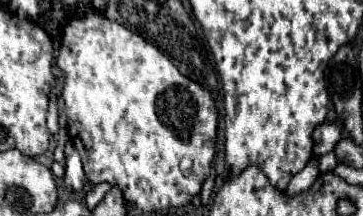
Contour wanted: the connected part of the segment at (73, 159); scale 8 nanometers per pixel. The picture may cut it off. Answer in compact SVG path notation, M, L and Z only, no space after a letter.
M68 142L66 144L66 174L64 174L64 184L70 190L80 190L84 184L84 170L82 170L82 162L80 162L80 154L78 150Z

